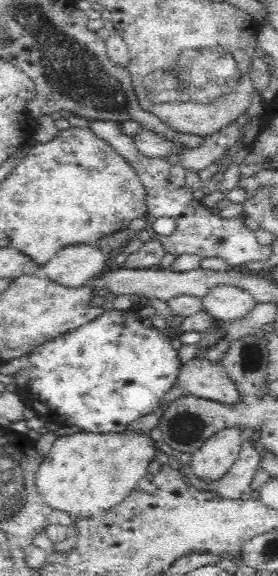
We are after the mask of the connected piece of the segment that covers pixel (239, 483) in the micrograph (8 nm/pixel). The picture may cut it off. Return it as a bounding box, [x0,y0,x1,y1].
[213,440,260,501]

